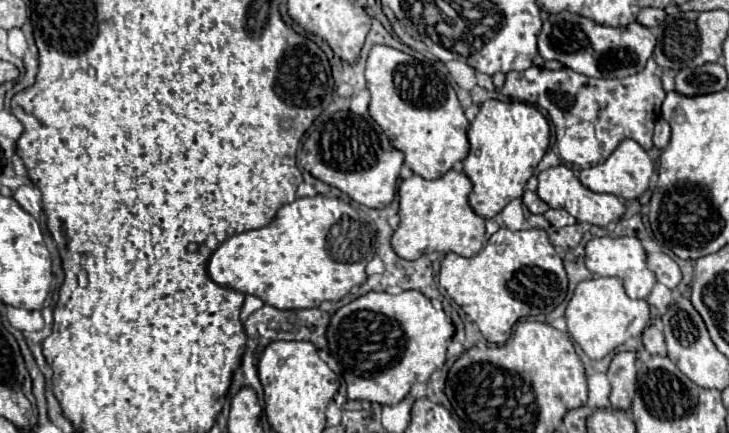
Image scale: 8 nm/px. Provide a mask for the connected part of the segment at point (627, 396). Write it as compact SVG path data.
M622 351L616 353L610 369L608 379L612 383L612 407L616 409L628 409L632 403L632 397L636 393L636 353L634 351Z

